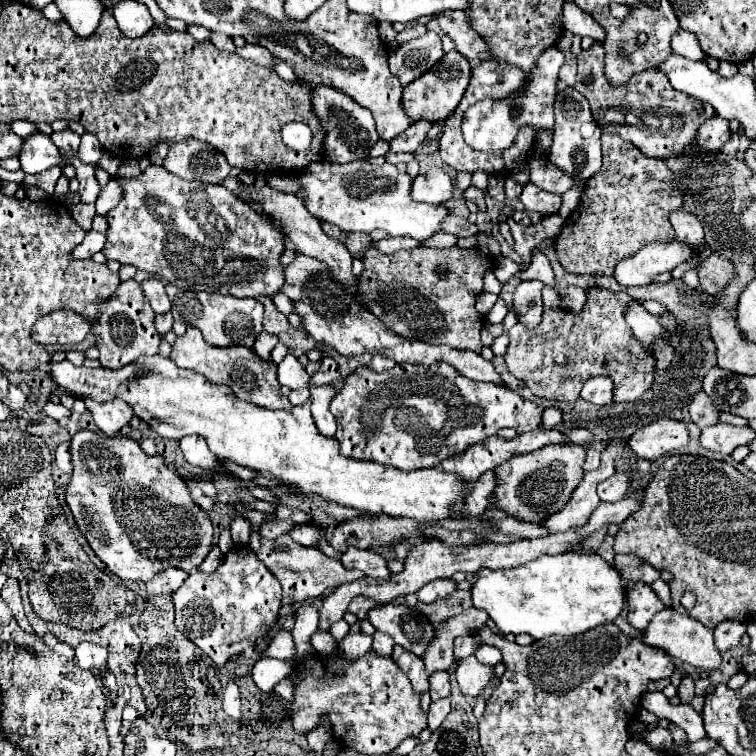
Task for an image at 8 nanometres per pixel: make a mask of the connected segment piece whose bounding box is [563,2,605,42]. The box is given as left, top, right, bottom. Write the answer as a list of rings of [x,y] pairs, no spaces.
[[[575,2],[563,4],[563,26],[575,36],[589,36],[599,42],[605,40],[603,28],[587,12],[583,12]]]

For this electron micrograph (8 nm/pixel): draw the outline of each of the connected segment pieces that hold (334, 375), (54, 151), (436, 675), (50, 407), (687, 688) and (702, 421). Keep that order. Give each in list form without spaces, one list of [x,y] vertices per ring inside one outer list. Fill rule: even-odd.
[[[332,357],[321,360],[321,369],[311,377],[311,383],[317,385],[330,384],[340,378],[339,367]]]
[[[35,132],[33,136],[25,138],[19,160],[21,160],[21,170],[25,174],[41,174],[53,166],[63,168],[65,164],[69,164],[71,158],[59,152],[59,148],[55,148],[55,144],[47,134]]]
[[[441,670],[441,672],[433,672],[429,676],[429,694],[431,694],[431,700],[439,700],[439,698],[445,698],[449,696],[449,672]]]
[[[47,402],[43,410],[45,410],[45,414],[47,414],[47,416],[51,416],[51,418],[55,418],[55,420],[59,420],[59,418],[63,418],[63,416],[69,416],[69,414],[71,414],[65,406],[61,406],[61,404],[51,404],[51,402]]]
[[[683,676],[679,688],[677,688],[677,696],[681,698],[681,704],[691,704],[693,696],[695,696],[695,686],[693,686],[693,678],[691,676]]]
[[[699,390],[691,404],[689,404],[689,416],[693,420],[693,424],[697,424],[699,428],[705,428],[705,426],[711,426],[711,424],[717,424],[717,416],[719,416],[719,410],[713,406],[711,398]]]

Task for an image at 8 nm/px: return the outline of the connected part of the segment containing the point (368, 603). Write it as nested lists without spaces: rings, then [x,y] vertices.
[[[357,596],[357,598],[353,598],[351,604],[349,604],[349,612],[353,612],[359,620],[363,620],[363,618],[367,616],[367,612],[369,612],[371,608],[375,608],[375,606],[377,606],[375,600],[371,600],[371,598],[367,598],[367,596]]]

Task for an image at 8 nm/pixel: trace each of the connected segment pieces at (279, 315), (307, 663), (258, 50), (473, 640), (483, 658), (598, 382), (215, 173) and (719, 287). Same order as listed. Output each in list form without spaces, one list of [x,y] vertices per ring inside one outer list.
[[[260,296],[257,298],[263,306],[265,306],[265,318],[263,318],[263,328],[271,330],[271,334],[281,334],[289,330],[289,320],[283,312],[279,312],[273,304],[273,300],[267,296]]]
[[[373,650],[355,662],[345,662],[339,656],[311,656],[297,662],[295,668],[301,680],[295,686],[291,718],[297,732],[307,734],[319,724],[323,714],[329,714],[341,746],[355,748],[361,754],[387,754],[395,750],[407,736],[419,736],[427,728],[427,714],[419,708],[419,694],[391,658],[381,658]]]
[[[245,44],[243,48],[237,48],[237,54],[251,60],[251,62],[255,62],[257,66],[263,66],[263,68],[269,68],[269,70],[275,68],[273,66],[275,56],[267,48],[263,48],[261,44]]]
[[[469,634],[469,636],[461,636],[455,638],[455,660],[463,660],[465,656],[471,656],[475,650],[475,644],[479,642],[477,634]]]
[[[482,643],[476,650],[474,655],[476,658],[486,665],[495,666],[501,662],[502,655],[498,648]]]
[[[595,376],[595,378],[587,380],[587,382],[583,384],[581,398],[583,398],[583,400],[589,400],[589,402],[593,402],[593,404],[597,404],[597,406],[611,404],[611,398],[613,398],[613,382],[611,382],[611,378]]]
[[[193,138],[171,146],[163,166],[183,180],[199,180],[213,184],[221,182],[231,172],[227,158],[217,148]]]
[[[713,252],[711,256],[707,256],[707,258],[703,260],[701,270],[699,270],[697,274],[699,274],[699,280],[701,280],[701,288],[703,288],[707,294],[717,296],[717,294],[721,294],[721,292],[727,288],[727,284],[733,280],[735,270],[733,270],[733,264],[731,264],[727,258],[723,258],[723,256],[719,256],[717,252]]]

